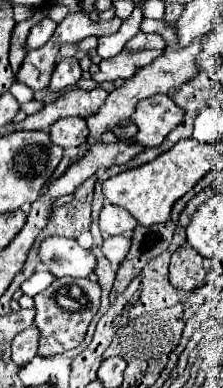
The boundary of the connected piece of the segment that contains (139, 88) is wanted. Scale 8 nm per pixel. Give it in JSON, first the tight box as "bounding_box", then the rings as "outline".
{"bounding_box":[80,19,206,157],"outline":[[[144,19],[142,25],[140,25],[140,29],[142,29],[144,33],[158,33],[158,35],[162,35],[164,41],[166,41],[166,47],[164,47],[162,55],[160,55],[152,65],[142,67],[142,69],[140,69],[132,79],[128,79],[120,89],[112,91],[112,93],[108,95],[106,103],[98,109],[98,115],[92,115],[90,119],[86,119],[86,121],[88,121],[88,127],[90,127],[90,139],[88,139],[88,143],[84,143],[84,145],[80,147],[80,157],[82,157],[82,155],[90,149],[90,145],[96,141],[96,135],[104,133],[106,129],[112,129],[112,127],[116,127],[116,125],[126,123],[126,121],[130,119],[130,115],[134,113],[136,103],[140,103],[142,99],[148,99],[148,97],[152,97],[152,95],[158,95],[158,93],[170,93],[172,89],[178,89],[180,85],[192,81],[192,79],[198,75],[198,71],[200,71],[200,67],[198,67],[198,63],[196,63],[196,57],[198,57],[198,53],[202,51],[204,43],[206,43],[206,37],[194,39],[190,45],[180,47],[180,45],[178,45],[178,39],[176,39],[176,33],[174,33],[174,27],[168,27],[164,21]]]}

